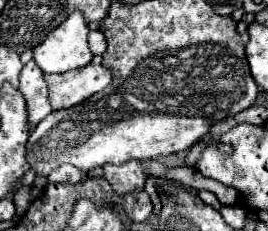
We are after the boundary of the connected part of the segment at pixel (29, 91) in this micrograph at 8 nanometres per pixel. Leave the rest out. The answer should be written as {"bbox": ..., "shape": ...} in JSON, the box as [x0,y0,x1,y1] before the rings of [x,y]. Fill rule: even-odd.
{"bbox":[19,60,53,130],"shape":[[[29,60],[21,70],[21,84],[19,90],[23,92],[29,108],[29,130],[33,130],[53,108],[49,106],[47,96],[47,82],[43,78],[43,72],[39,66],[35,66],[33,60]]]}

